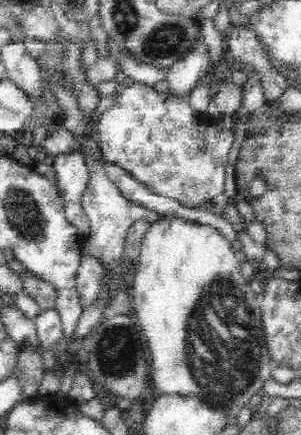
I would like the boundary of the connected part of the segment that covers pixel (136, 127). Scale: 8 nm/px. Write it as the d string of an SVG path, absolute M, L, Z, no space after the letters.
M252 72L248 82L242 86L242 102L238 108L242 118L232 114L232 118L228 118L232 128L222 126L216 136L208 134L208 140L204 140L206 126L198 122L198 116L194 116L192 100L182 100L172 92L156 92L154 86L134 82L120 92L108 110L102 112L98 126L94 126L90 134L92 140L98 142L106 164L124 168L158 196L178 200L186 208L206 208L212 206L214 196L224 194L224 174L236 138L236 126L242 120L252 118L254 112L266 104L262 78L258 72Z

